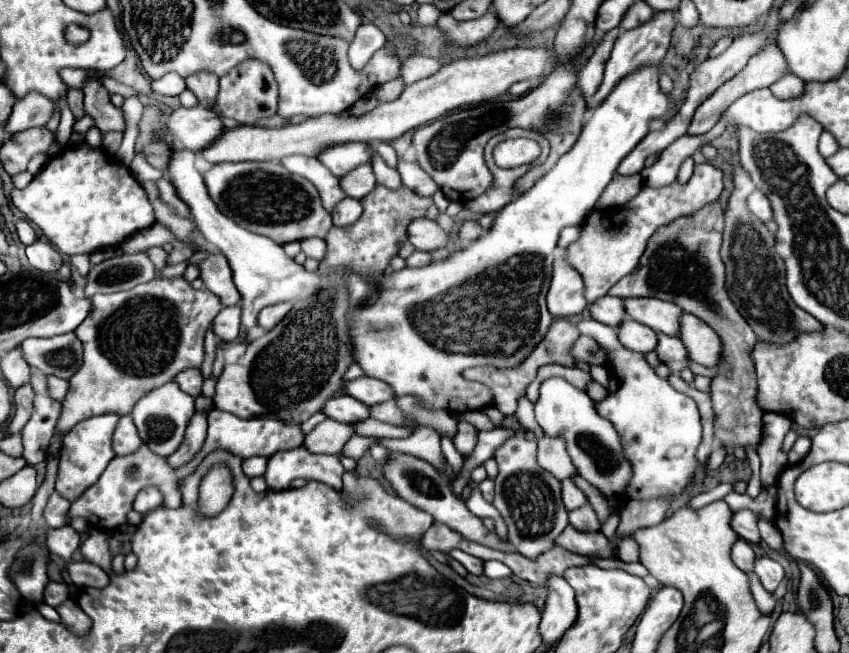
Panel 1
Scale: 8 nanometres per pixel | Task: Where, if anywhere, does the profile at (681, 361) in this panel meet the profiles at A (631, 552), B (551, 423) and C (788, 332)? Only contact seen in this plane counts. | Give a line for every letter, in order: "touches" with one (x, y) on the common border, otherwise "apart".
A: apart
B: apart
C: apart

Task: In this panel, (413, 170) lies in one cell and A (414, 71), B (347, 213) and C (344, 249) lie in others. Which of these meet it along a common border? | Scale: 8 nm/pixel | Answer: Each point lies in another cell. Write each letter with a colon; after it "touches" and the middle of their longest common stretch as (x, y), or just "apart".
A: apart
B: apart
C: touches (415, 191)

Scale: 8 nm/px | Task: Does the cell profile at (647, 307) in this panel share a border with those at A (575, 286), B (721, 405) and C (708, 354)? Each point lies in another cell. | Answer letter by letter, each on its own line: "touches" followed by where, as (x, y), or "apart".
A: apart
B: touches (656, 297)
C: touches (679, 324)

